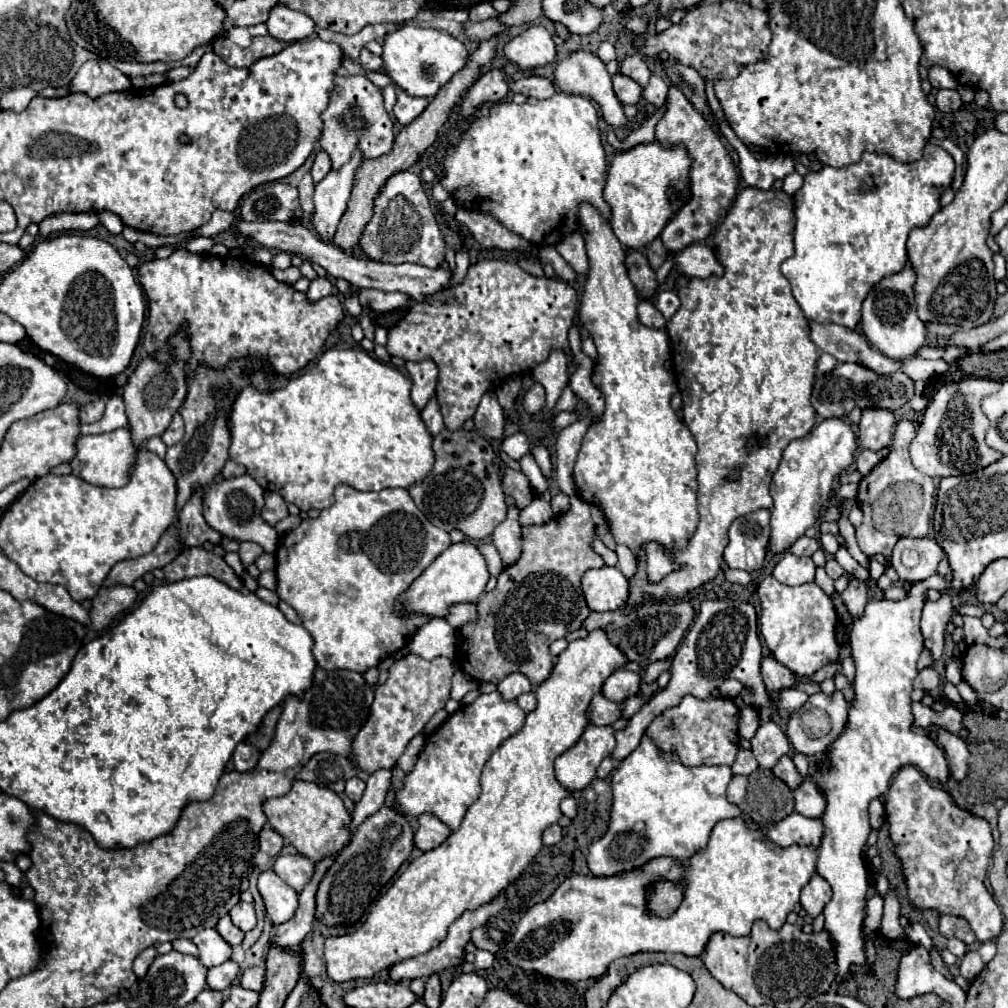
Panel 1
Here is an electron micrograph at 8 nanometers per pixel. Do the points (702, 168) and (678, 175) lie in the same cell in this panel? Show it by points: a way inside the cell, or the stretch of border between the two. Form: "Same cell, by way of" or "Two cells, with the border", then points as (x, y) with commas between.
Two cells, with the border (655, 139), (665, 147), (675, 146), (679, 143), (685, 144), (693, 160), (689, 173), (692, 197), (668, 222), (668, 225), (662, 230), (660, 237)

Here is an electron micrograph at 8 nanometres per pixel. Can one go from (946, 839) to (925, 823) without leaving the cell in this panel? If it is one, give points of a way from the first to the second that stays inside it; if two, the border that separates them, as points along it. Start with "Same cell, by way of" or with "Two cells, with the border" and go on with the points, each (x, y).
Same cell, by way of (933, 831)

